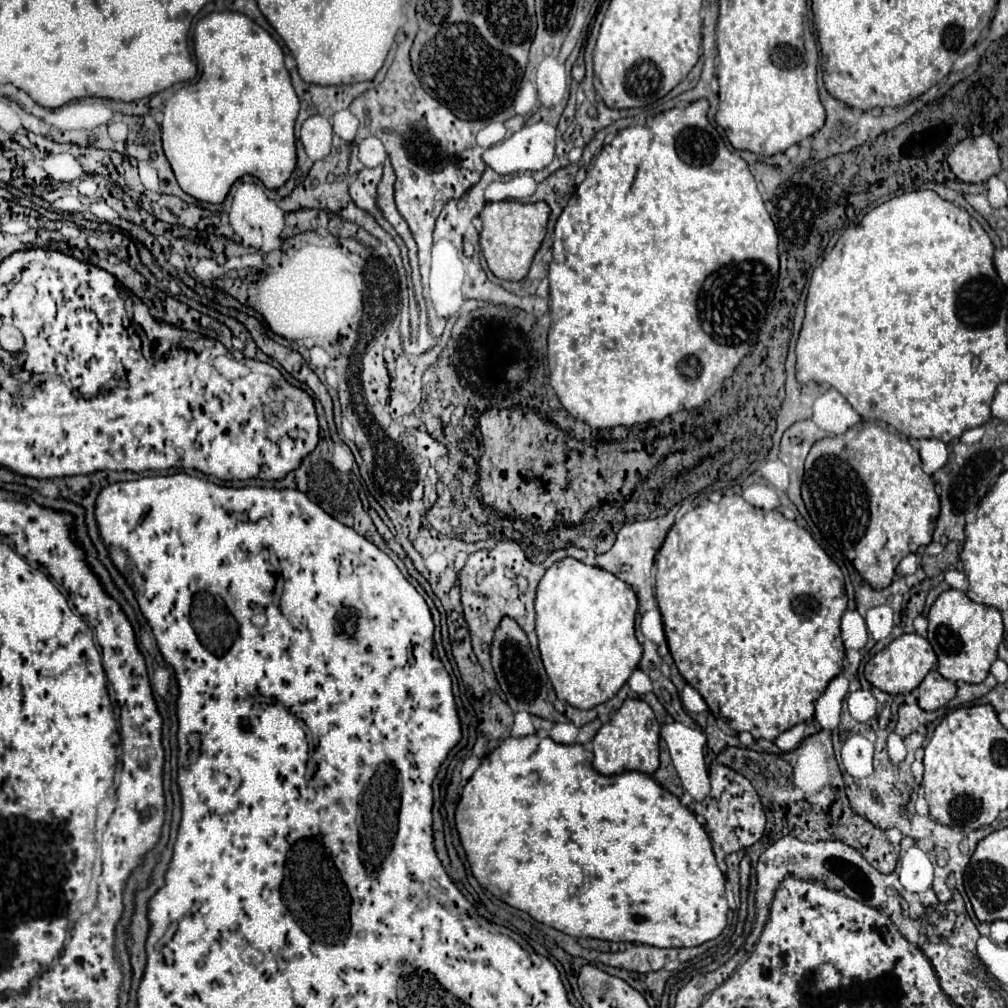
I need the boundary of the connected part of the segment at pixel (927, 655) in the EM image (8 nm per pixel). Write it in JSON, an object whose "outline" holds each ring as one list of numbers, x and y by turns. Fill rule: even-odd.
{"outline":[[903,634,895,638,889,646,885,646,881,652,877,652,867,664,865,664,865,678,875,688,887,692,887,694,909,694,915,690,921,680,927,676,927,672,937,664,937,656,931,648,931,644,919,636,919,634]]}

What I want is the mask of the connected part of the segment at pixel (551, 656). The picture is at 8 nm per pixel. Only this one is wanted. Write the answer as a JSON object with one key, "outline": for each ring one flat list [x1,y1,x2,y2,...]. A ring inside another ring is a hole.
{"outline":[[563,558,555,562,537,586,537,637,545,672,555,688,559,700,565,700,573,708,589,710,597,704,613,698,619,688,629,680,631,672,639,666,641,644,635,638,635,614,637,596,629,584,609,574,603,568,587,566,575,558]]}

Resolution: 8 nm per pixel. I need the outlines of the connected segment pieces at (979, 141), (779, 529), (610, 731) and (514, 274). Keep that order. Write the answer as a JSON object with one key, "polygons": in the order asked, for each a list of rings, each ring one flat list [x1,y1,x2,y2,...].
{"polygons":[[[989,134,961,140,947,158,953,174,961,182,985,182,1001,172,999,148]],[[739,494,723,496,719,502,695,506,673,526,671,532,667,534,667,540,663,542,659,552,657,602,667,628,669,650,681,676,703,696,715,718,725,720,735,732,749,732,757,740,775,740,779,734,793,728,795,724,811,720,817,698,823,694,827,684,841,672,839,662,843,662,845,658,845,648,839,632,839,622,847,608,841,568,827,556,827,552,813,540,813,536,805,528,797,526,793,520,787,520,781,512,765,512,751,506]],[[625,700,623,706,613,714,613,718,603,724,593,738,595,770,605,776,621,774,627,770,653,774,659,768,659,728,661,726,655,720,655,714,647,702]],[[501,200,501,202,485,204,479,216,483,220,483,232,479,234,479,238,481,238,483,256,487,260,487,266,497,278,523,280,527,276,531,260,545,238,549,212,551,210,547,202,521,204,517,200]]]}

